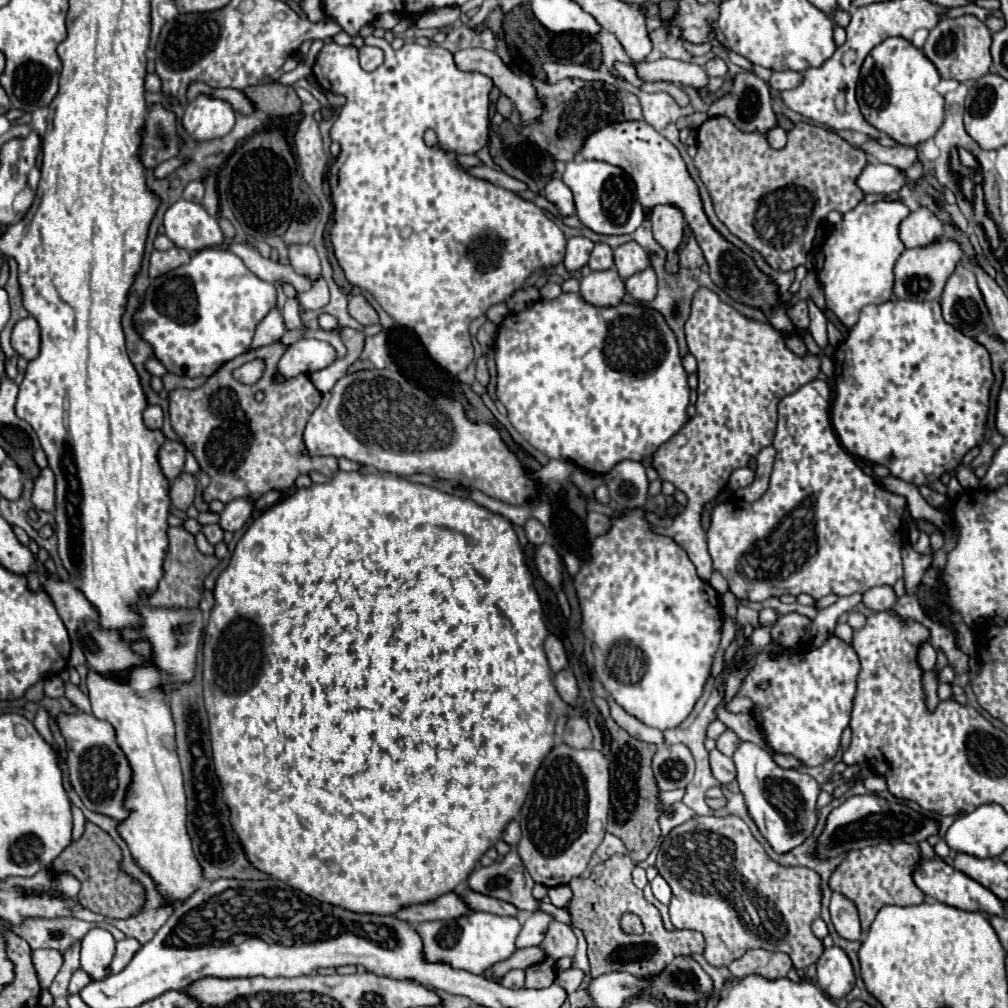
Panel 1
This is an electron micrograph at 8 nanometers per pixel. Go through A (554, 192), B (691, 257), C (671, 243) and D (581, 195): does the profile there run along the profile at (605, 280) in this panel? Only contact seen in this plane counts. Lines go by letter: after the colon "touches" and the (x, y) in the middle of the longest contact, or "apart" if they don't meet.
A: apart
B: apart
C: apart
D: apart

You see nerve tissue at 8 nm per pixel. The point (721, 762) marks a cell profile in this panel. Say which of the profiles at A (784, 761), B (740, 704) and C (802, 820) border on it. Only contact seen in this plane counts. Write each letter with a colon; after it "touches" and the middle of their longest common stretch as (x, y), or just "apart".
A: apart
B: apart
C: touches (734, 766)

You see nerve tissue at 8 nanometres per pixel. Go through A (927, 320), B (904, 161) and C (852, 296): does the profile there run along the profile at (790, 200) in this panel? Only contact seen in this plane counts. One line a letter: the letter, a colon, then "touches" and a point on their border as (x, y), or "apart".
A: apart
B: touches (864, 152)
C: touches (855, 206)

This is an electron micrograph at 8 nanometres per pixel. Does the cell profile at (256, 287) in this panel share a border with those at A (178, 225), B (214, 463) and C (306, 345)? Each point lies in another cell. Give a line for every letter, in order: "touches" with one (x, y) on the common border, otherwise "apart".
A: touches (206, 247)
B: touches (228, 361)
C: apart

